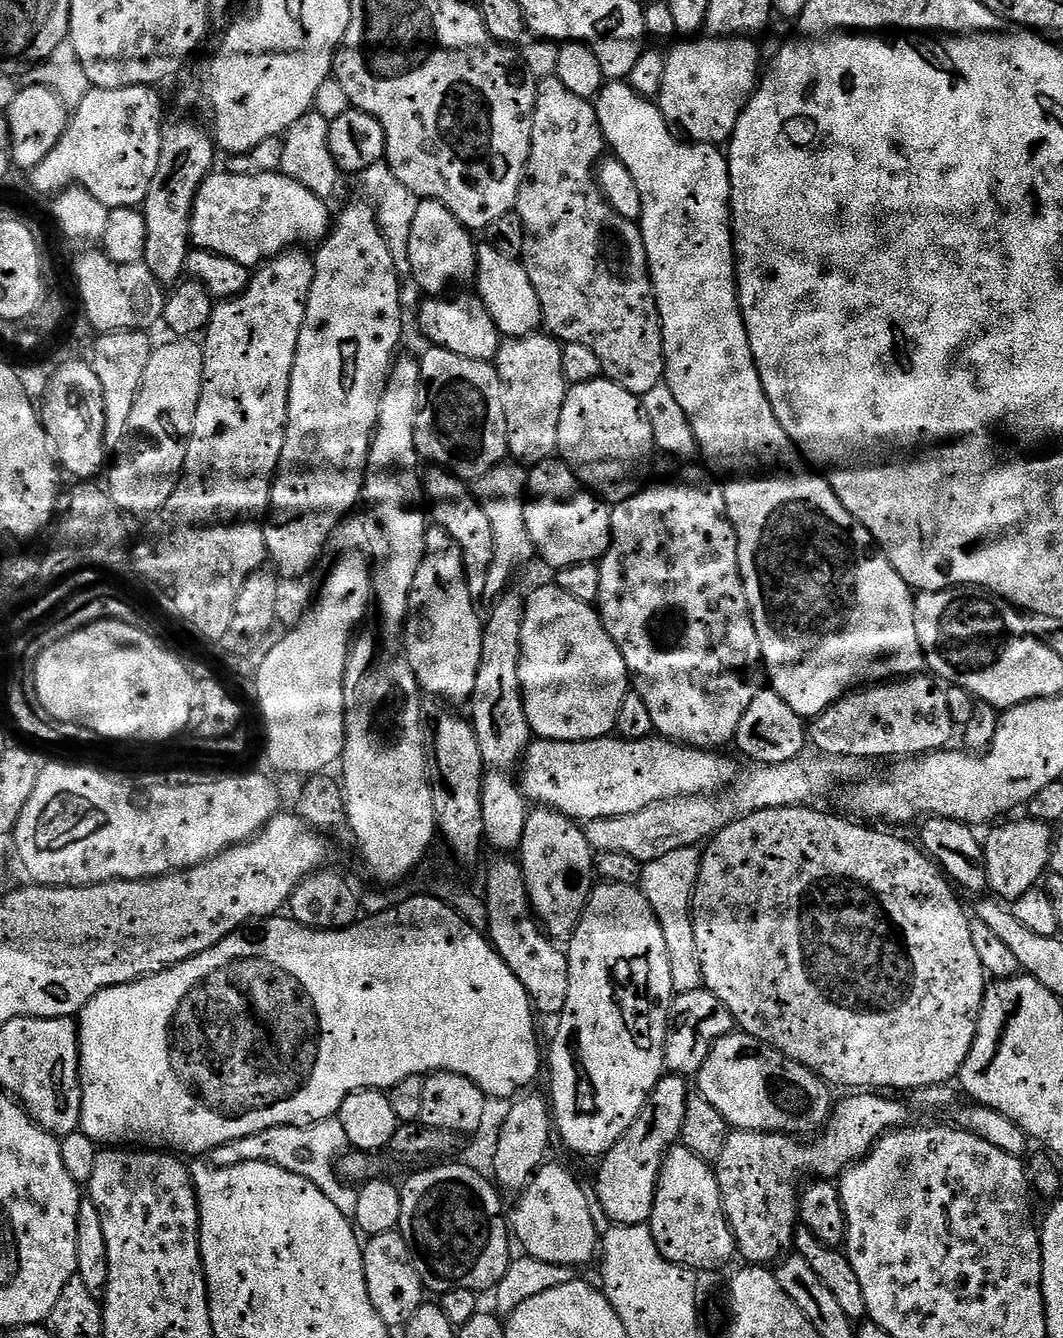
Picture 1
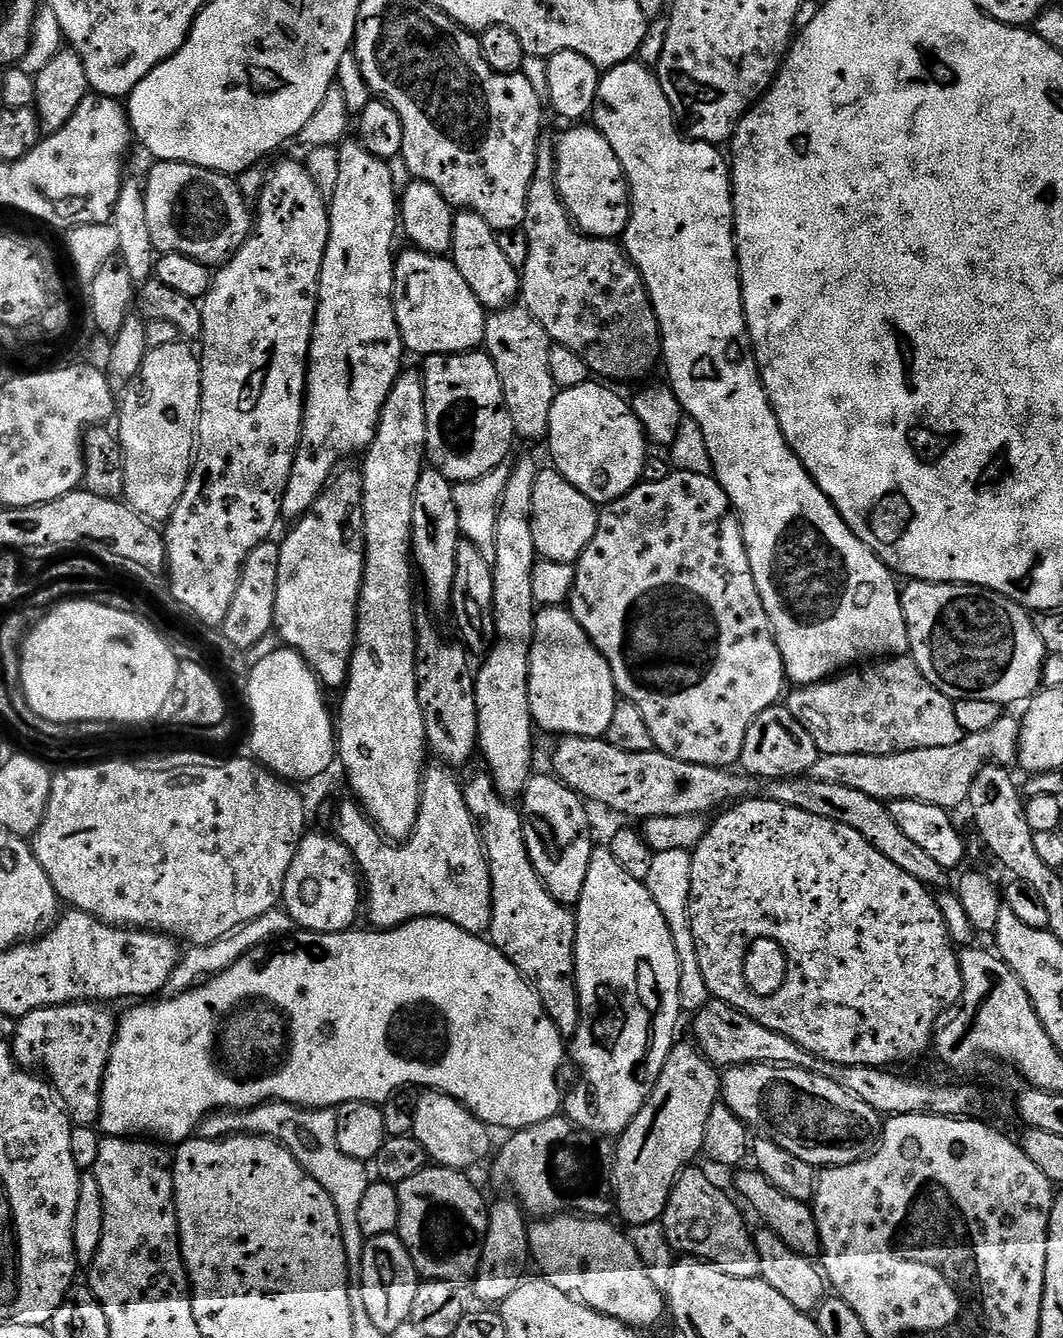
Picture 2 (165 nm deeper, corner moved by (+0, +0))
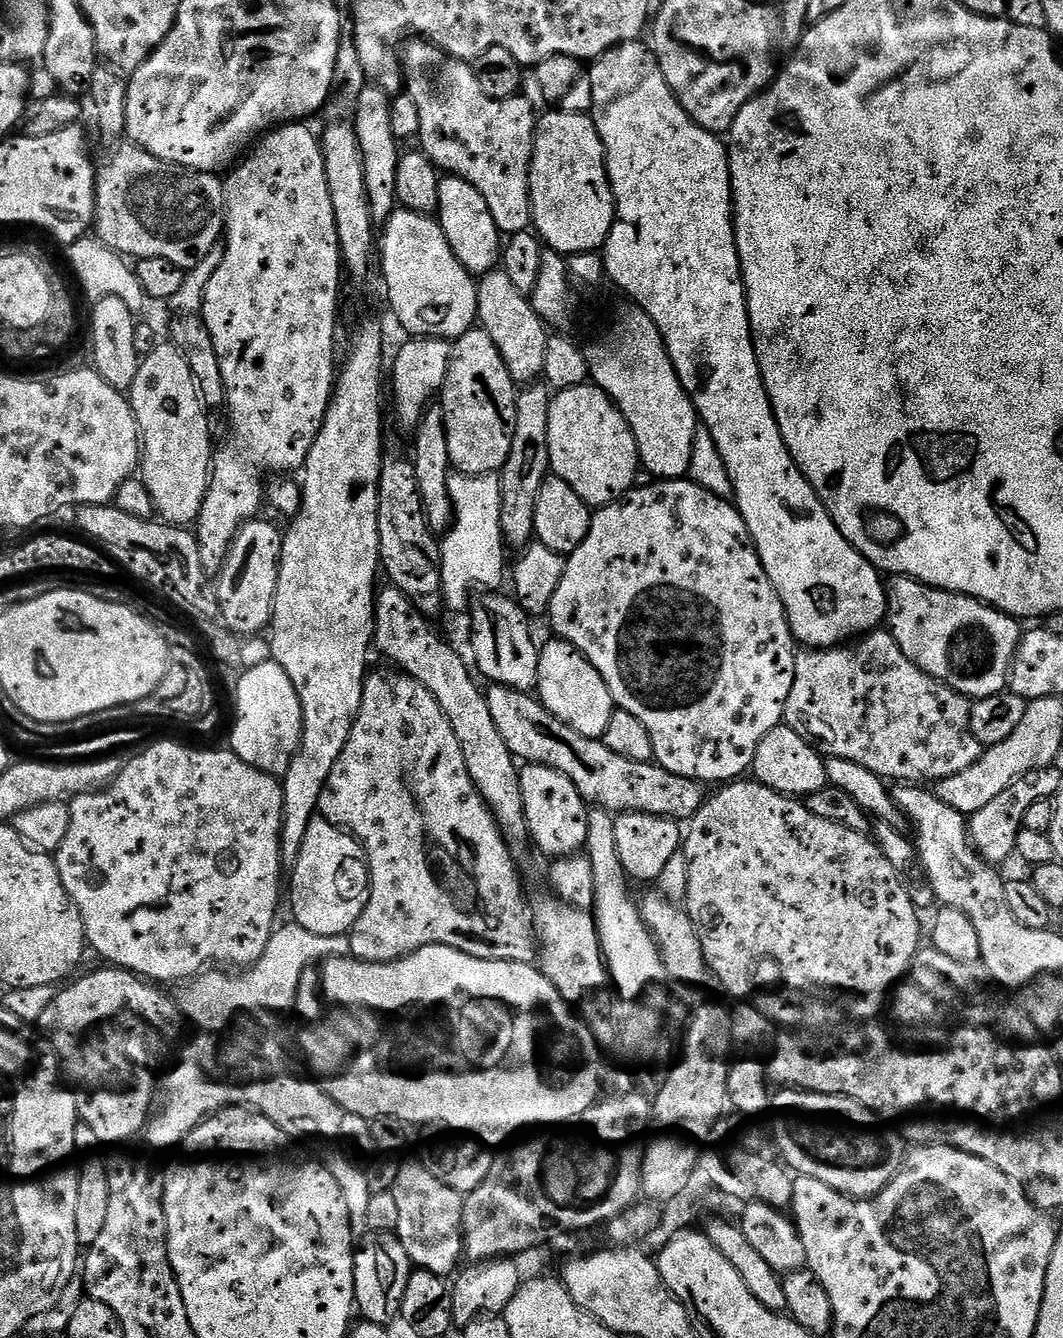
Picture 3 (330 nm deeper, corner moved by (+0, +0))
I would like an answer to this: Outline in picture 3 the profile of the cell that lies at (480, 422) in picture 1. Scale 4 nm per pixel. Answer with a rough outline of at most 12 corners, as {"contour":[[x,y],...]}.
{"contour":[[486,330],[452,344],[438,397],[457,473],[499,473],[518,385]]}

